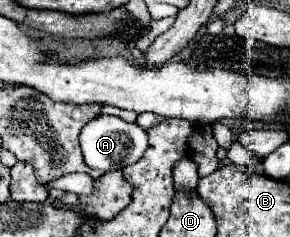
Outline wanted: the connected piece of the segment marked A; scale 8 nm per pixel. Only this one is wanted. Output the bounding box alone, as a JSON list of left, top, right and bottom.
[80,116,148,172]

